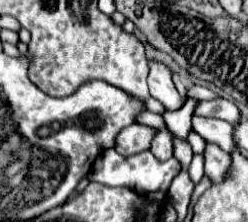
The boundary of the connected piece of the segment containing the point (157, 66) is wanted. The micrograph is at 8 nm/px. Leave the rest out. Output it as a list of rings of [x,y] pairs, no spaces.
[[[150,62],[148,86],[150,86],[150,96],[160,100],[166,110],[180,110],[184,106],[184,100],[172,82],[168,66],[160,62]]]

